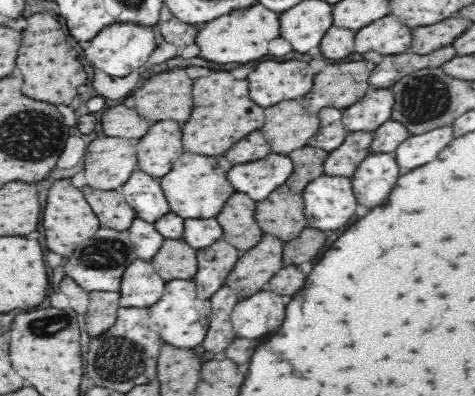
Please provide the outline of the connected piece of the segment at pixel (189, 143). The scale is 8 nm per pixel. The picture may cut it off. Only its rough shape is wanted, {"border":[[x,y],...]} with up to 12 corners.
{"border":[[228,72],[194,82],[182,126],[190,152],[218,156],[252,130],[264,110],[248,82]]}

